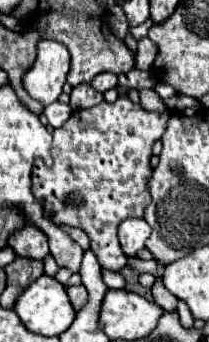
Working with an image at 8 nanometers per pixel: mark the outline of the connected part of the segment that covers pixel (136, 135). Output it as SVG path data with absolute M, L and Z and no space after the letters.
M119 95L115 103L99 103L91 109L73 111L69 121L53 131L53 147L51 159L35 159L33 165L33 195L37 203L43 207L43 217L55 225L69 225L83 229L91 239L91 251L99 259L101 267L119 271L127 265L127 257L119 247L117 227L127 217L143 217L145 207L151 203L149 179L153 175L153 167L149 163L153 155L153 143L163 135L167 127L169 113L149 113L135 105L127 95Z

